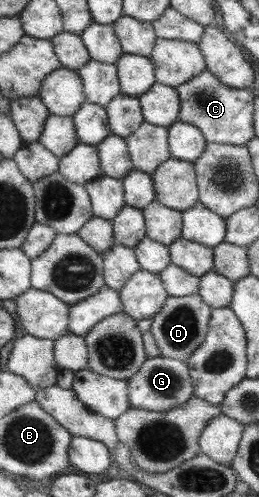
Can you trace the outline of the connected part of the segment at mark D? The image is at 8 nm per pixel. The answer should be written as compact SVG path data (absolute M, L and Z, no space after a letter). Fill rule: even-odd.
M199 292L190 296L169 296L164 308L152 319L151 326L161 355L187 362L207 338L213 311Z

